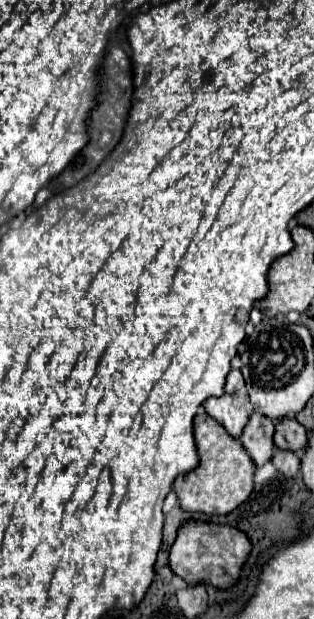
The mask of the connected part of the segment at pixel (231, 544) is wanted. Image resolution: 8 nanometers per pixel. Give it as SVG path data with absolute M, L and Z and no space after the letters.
M187 521L179 529L179 535L171 547L169 565L173 573L183 577L189 585L205 583L215 589L227 589L233 587L235 581L239 579L249 553L251 553L251 541L243 531L227 525Z

